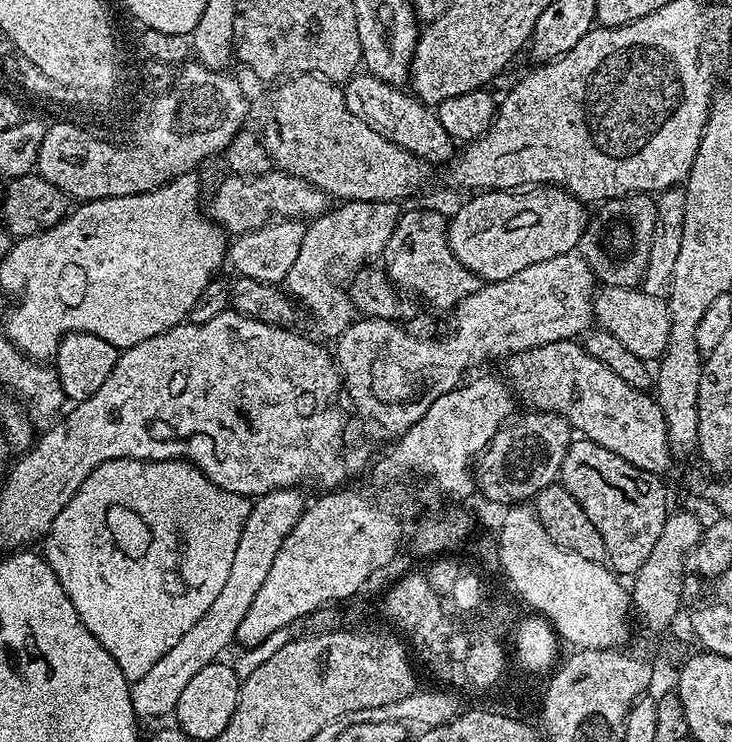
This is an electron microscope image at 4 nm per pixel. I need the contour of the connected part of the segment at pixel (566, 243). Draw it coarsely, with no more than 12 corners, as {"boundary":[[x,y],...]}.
{"boundary":[[555,186],[484,190],[448,220],[484,282],[580,243],[585,201]]}

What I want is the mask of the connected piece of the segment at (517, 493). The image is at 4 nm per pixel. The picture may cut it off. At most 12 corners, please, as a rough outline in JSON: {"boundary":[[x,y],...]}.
{"boundary":[[528,410],[474,464],[492,504],[557,483],[574,439],[566,418]]}

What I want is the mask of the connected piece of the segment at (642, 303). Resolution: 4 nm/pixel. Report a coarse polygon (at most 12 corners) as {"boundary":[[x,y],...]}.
{"boundary":[[601,287],[599,327],[645,362],[664,353],[668,302],[640,288]]}

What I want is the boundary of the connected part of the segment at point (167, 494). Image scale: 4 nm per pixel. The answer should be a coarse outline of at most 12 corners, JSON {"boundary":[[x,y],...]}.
{"boundary":[[109,462],[42,555],[134,682],[218,598],[251,509]]}

